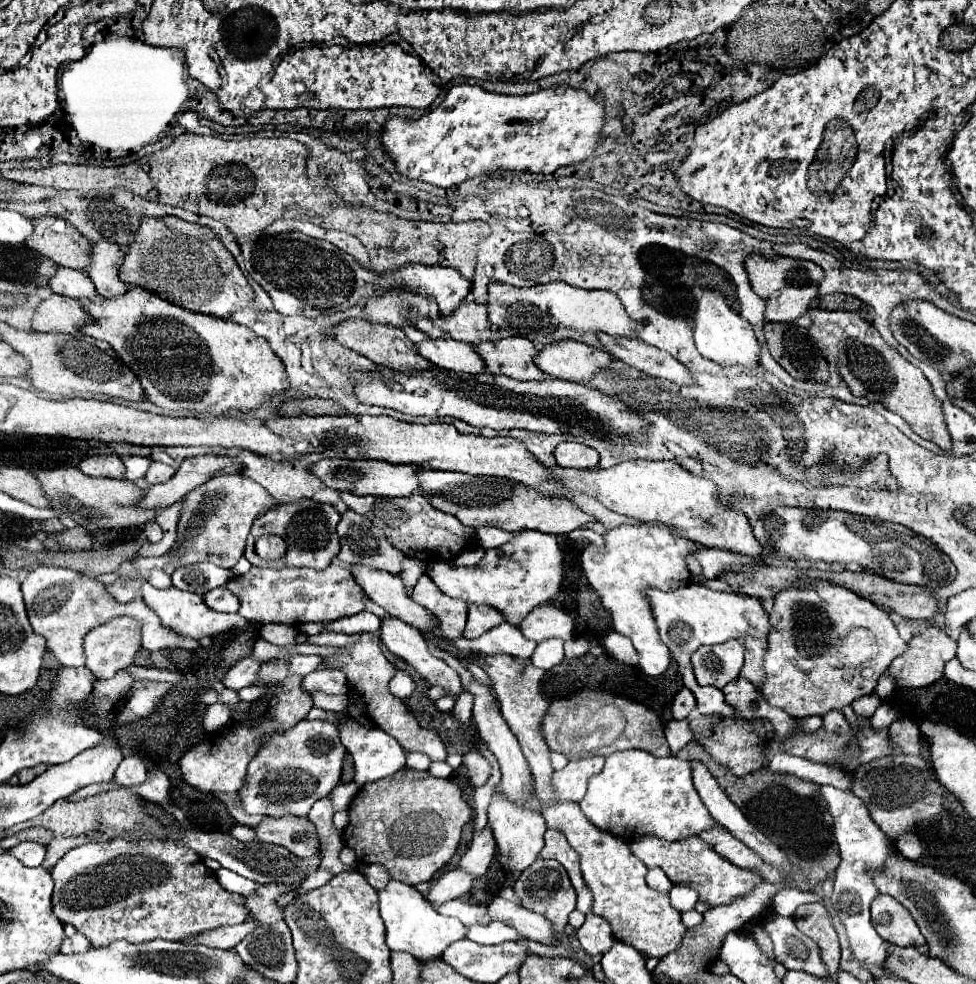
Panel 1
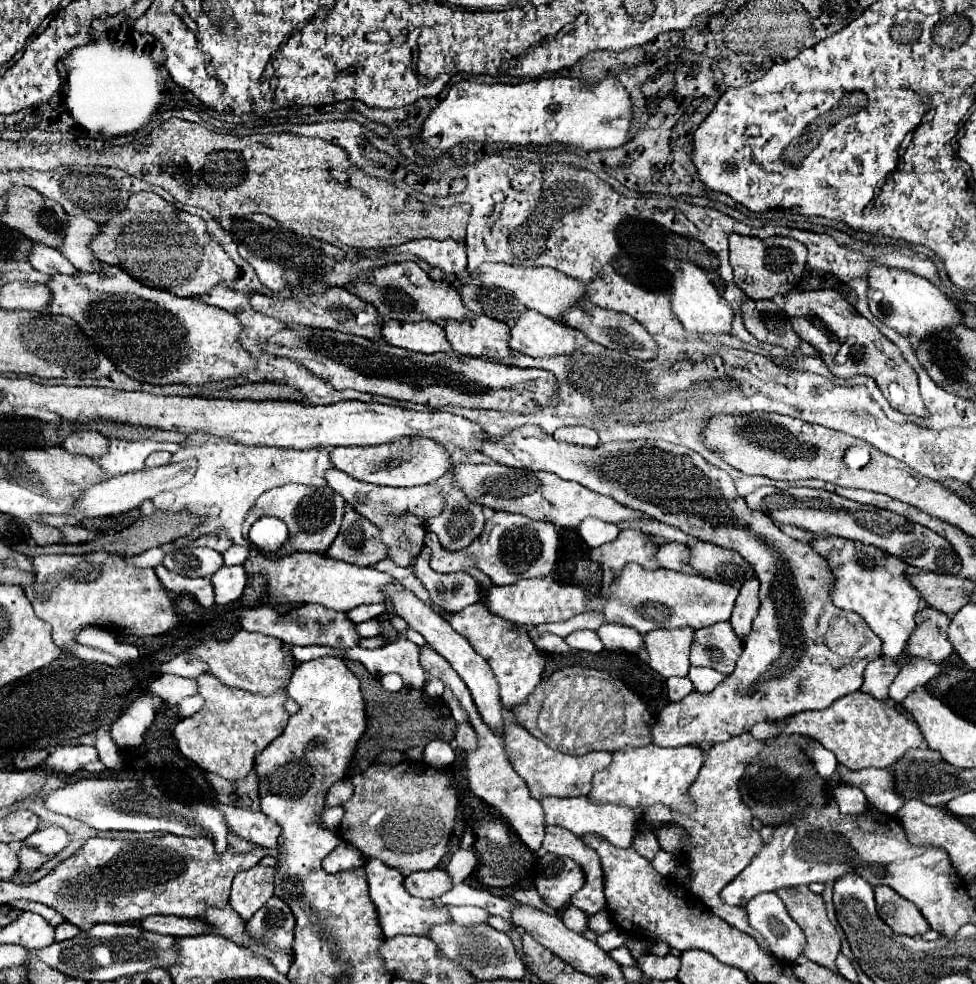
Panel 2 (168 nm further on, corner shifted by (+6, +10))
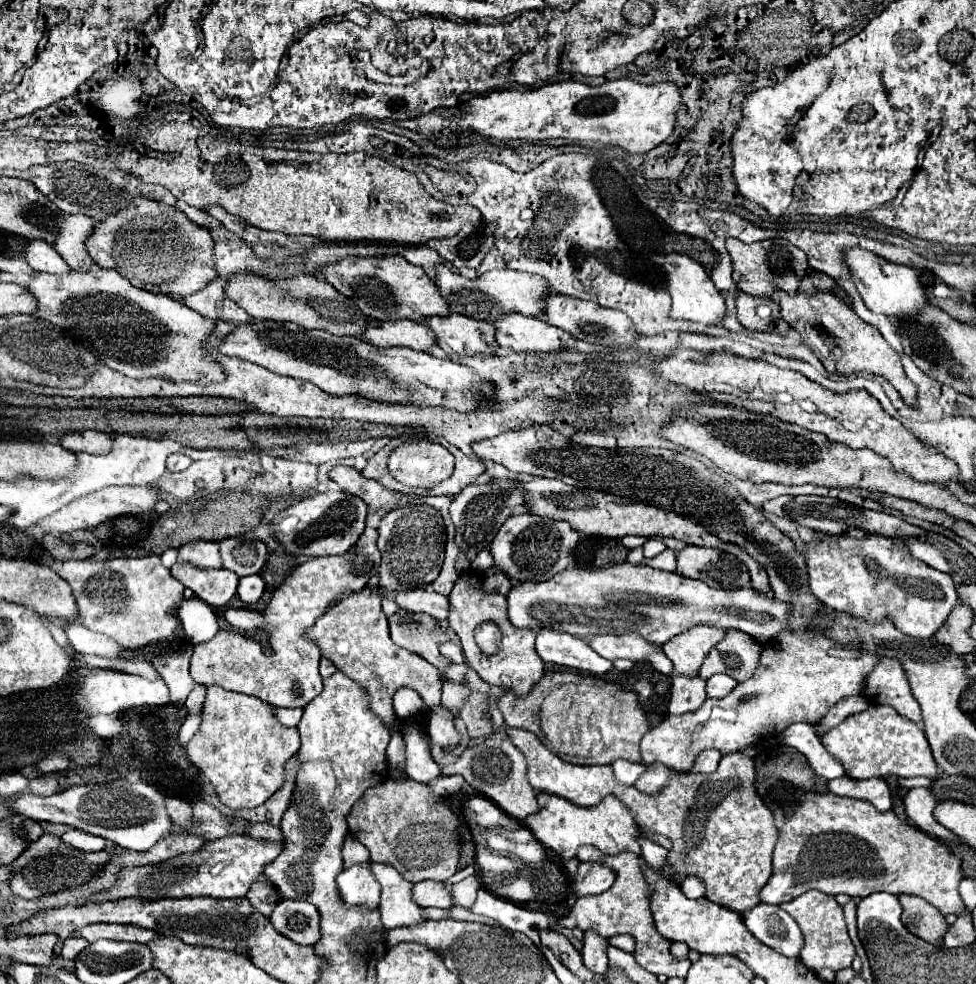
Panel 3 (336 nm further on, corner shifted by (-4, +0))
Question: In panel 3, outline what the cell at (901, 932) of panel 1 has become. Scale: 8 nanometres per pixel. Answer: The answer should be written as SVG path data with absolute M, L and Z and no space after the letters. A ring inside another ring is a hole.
M900 895L900 903L904 907L902 923L918 937L932 945L942 945L944 933L948 929L946 917L940 915L940 911L930 905L926 899L916 895Z

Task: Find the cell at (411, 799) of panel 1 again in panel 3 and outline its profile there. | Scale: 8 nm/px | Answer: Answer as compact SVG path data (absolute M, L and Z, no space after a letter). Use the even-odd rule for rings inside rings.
M388 779L368 789L346 821L350 835L368 847L372 861L392 865L410 883L424 879L446 881L458 871L458 819L422 783L412 779ZM368 803L376 805L366 809Z

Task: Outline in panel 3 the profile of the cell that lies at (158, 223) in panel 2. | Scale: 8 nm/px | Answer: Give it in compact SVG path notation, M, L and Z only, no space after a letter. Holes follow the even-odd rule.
M140 195L126 209L96 223L84 245L92 261L100 267L118 271L132 285L176 299L204 289L216 277L210 233L178 209Z

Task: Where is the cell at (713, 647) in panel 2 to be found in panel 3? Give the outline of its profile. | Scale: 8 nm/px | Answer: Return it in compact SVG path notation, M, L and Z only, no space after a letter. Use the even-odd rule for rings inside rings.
M736 629L728 631L726 637L706 655L698 675L708 679L714 673L726 673L736 681L746 681L758 669L760 653L762 645L754 637Z

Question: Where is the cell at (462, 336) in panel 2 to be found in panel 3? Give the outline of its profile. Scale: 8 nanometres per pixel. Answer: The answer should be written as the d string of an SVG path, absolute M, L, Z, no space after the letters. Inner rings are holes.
M450 313L448 317L428 317L426 325L434 331L438 345L444 351L452 351L458 355L496 353L494 325L488 321L474 321L466 315Z

